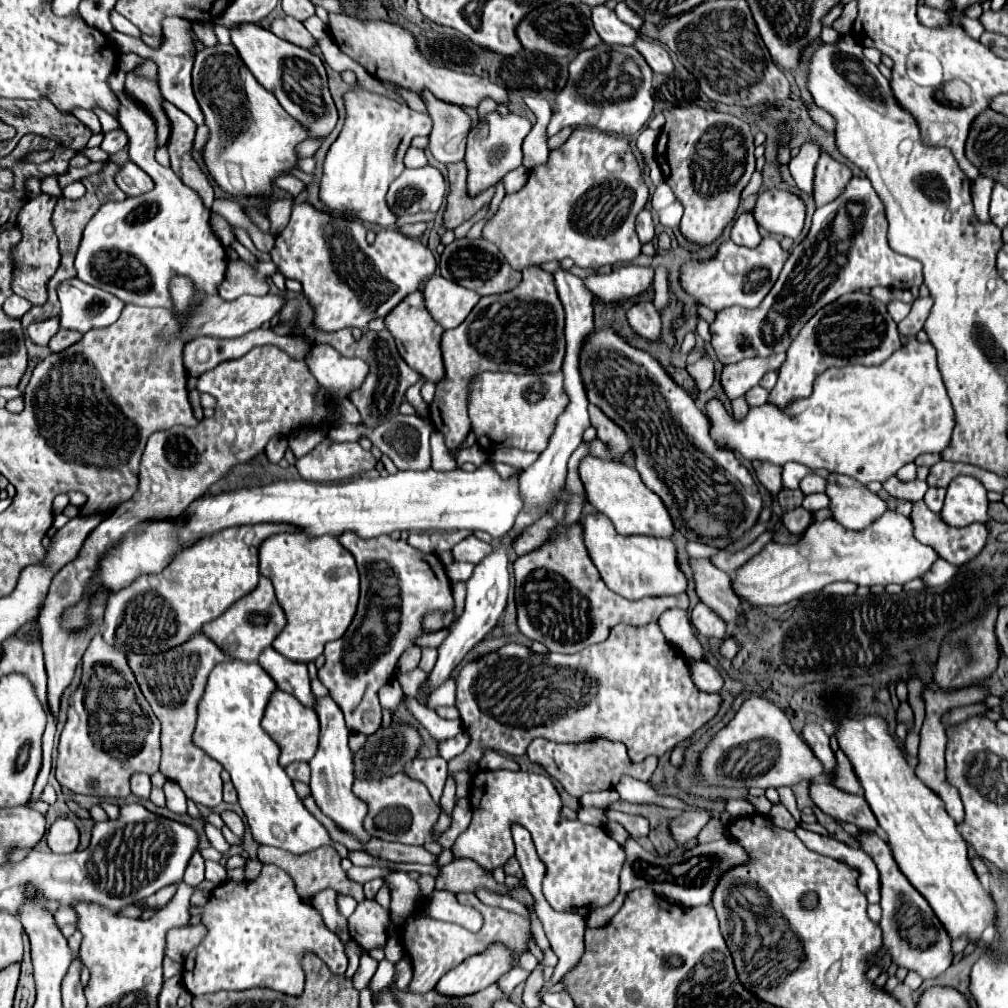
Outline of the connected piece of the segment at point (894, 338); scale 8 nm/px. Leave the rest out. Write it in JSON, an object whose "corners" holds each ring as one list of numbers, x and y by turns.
{"corners":[[865,291,847,293,833,303,825,305,815,313,801,335,795,337,787,351,787,361,779,369,779,381,771,389,767,403,785,411,793,401,807,399,813,391,813,381,827,367,843,367,843,365,879,365,891,357,893,351,901,347,897,323,887,313,883,301,871,297]]}

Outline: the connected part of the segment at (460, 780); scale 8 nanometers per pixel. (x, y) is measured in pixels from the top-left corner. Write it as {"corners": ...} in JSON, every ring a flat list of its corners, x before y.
{"corners":[[457,771,457,773,453,773,453,779,455,779,455,785,457,785,457,799,467,797,467,789,469,789,469,783,471,783,471,775,465,773,465,771]]}

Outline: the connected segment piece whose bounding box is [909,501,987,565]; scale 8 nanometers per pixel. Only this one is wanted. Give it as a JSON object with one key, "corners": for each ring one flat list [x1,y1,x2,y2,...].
{"corners":[[923,501,913,505,909,519,913,523,915,539,919,539,923,545,933,547,941,559,947,559,955,565,979,555,987,543,985,525,973,523,967,527,947,527,939,519,939,513,929,511]]}

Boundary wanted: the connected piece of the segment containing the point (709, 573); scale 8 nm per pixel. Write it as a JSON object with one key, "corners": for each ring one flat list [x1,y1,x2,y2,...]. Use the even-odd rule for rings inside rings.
{"corners":[[689,559,695,579,695,593,701,603,713,609,725,623,739,625,741,617,737,613,741,601,731,595,731,579,725,571,711,565,709,559]]}

